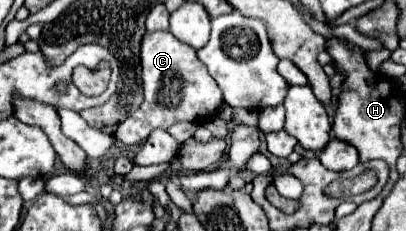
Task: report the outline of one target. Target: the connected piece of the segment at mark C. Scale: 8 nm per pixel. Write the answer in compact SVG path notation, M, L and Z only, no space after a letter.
M147 32L143 36L141 80L145 92L143 104L125 122L121 122L115 132L115 138L125 146L143 144L155 128L167 130L177 122L199 122L215 116L223 104L221 88L209 76L207 66L197 58L197 52L179 42L171 32Z

